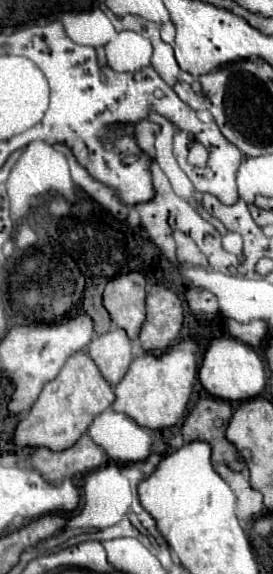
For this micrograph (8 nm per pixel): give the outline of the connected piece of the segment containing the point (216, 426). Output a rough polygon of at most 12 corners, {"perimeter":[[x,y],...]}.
{"perimeter":[[202,397],[182,425],[184,441],[212,445],[212,459],[242,471],[226,439],[232,405]]}

